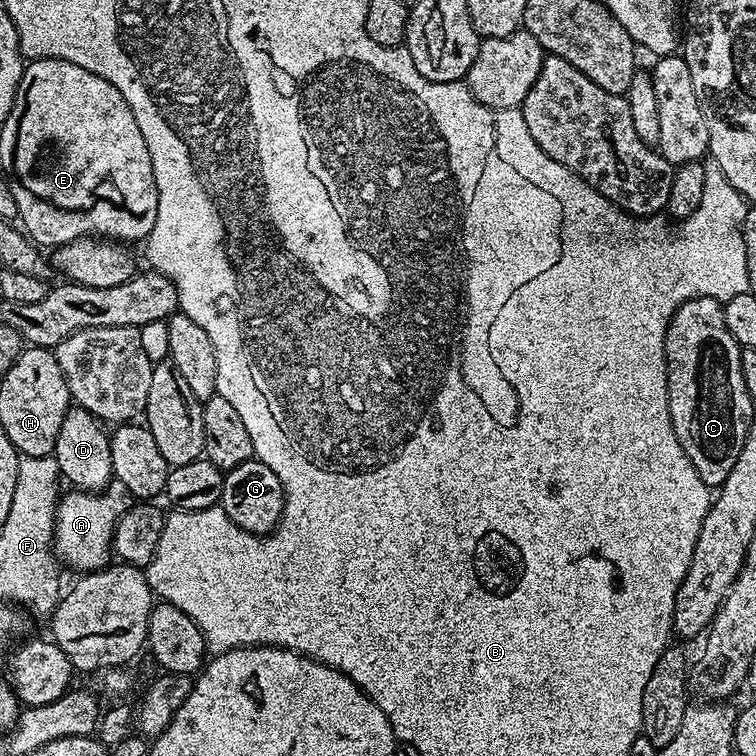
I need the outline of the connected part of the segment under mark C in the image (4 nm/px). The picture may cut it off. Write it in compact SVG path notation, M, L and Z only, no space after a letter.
M703 296L688 300L672 315L664 339L668 363L668 409L674 434L686 450L698 478L716 490L726 482L742 446L748 421L753 419L754 397L742 382L741 347L724 325L721 301Z

